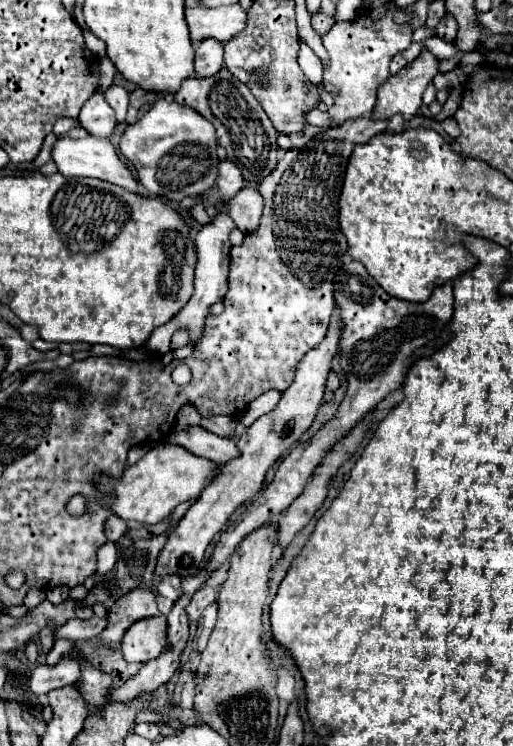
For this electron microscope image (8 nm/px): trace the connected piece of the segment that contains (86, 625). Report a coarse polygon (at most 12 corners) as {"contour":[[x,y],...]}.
{"contour":[[107,617],[69,619],[55,637],[69,641],[99,637]]}

